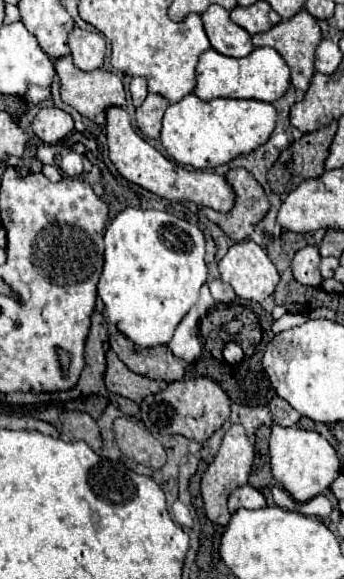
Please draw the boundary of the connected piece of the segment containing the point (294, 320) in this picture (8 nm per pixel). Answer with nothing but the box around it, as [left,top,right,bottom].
[271,312,309,334]

